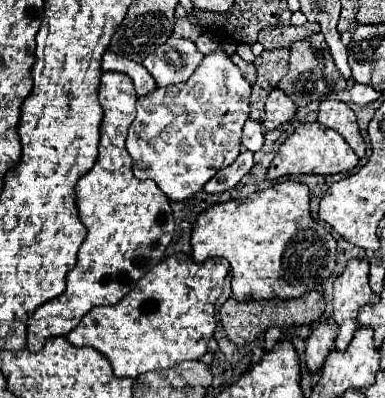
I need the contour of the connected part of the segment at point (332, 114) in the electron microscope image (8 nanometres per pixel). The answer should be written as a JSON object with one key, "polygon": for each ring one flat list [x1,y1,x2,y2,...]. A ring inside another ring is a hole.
{"polygon":[[323,100,319,104,319,112,317,112,317,122,325,128,331,128,335,132,339,132,343,136,343,140,353,148,353,152,363,158,365,154,365,142,359,134,357,128,357,116,355,112,341,100]]}

